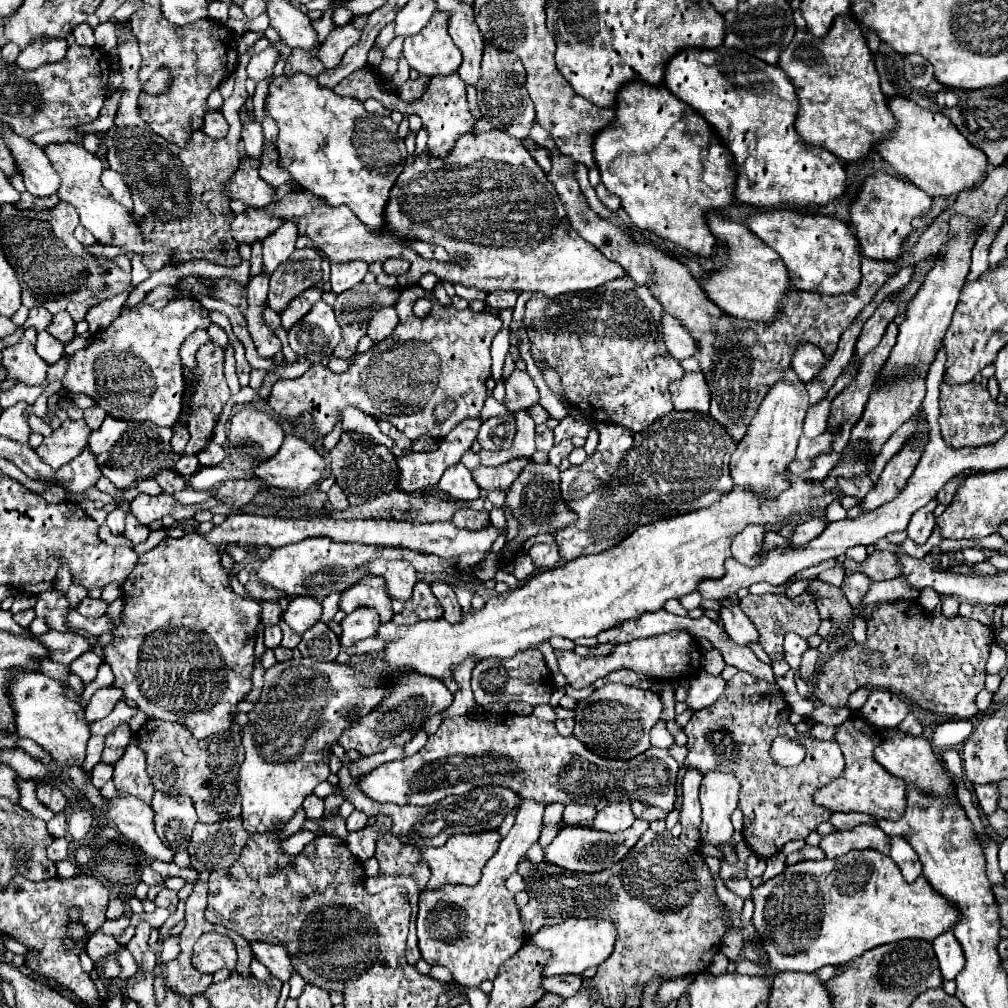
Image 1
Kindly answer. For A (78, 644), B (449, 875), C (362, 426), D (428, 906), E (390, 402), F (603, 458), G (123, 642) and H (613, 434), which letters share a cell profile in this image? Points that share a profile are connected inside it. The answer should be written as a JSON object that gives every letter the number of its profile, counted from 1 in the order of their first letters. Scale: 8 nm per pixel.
{"A":1,"B":2,"C":3,"D":4,"E":5,"F":6,"G":7,"H":6}

